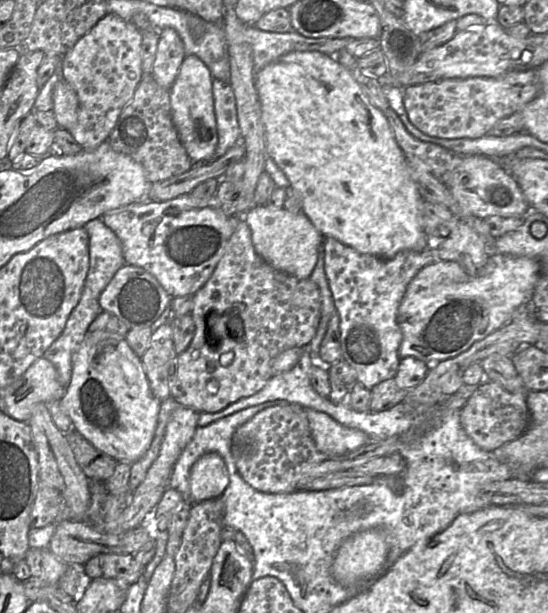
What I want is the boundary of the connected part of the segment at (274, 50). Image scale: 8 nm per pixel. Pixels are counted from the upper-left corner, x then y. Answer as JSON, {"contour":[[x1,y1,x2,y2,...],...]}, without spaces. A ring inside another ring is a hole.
{"contour":[[246,26,245,36,252,48,255,73,290,52,317,51,333,56,344,50,352,39,308,38,295,31,289,33,265,32,255,26]]}

